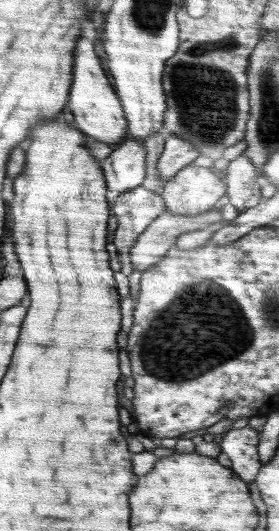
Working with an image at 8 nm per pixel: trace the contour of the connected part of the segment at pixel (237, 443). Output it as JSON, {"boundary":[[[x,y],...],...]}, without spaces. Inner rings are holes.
{"boundary":[[[250,426],[229,429],[218,439],[220,448],[229,456],[231,468],[235,474],[239,474],[239,478],[243,478],[247,484],[251,484],[259,469],[259,454],[257,452],[257,442],[259,442],[259,431]]]}

